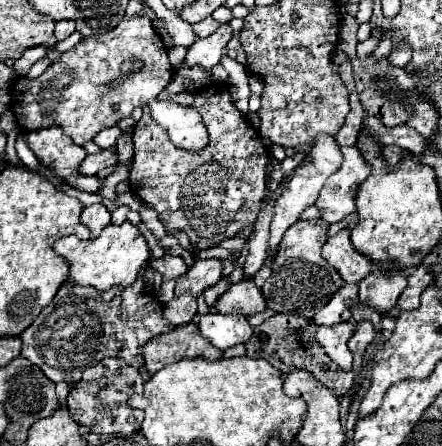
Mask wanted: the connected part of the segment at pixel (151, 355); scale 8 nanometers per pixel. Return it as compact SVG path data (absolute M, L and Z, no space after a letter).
M195 323L173 327L167 333L155 335L143 347L145 369L153 375L161 367L173 363L181 357L205 357L205 359L221 359L223 351L211 345L199 331Z

